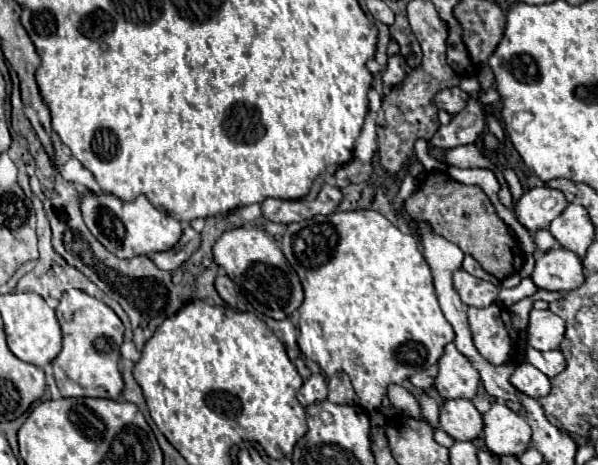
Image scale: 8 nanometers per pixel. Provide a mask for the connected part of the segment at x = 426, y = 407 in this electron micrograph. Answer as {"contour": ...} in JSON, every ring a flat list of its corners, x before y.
{"contour":[[403,381,403,387,419,401,419,407,421,407,421,413,423,413,425,421,427,421,433,429,437,429,437,427,439,427,439,405,437,405,437,401,435,401,431,395,427,395,427,391,413,387,409,381]]}

